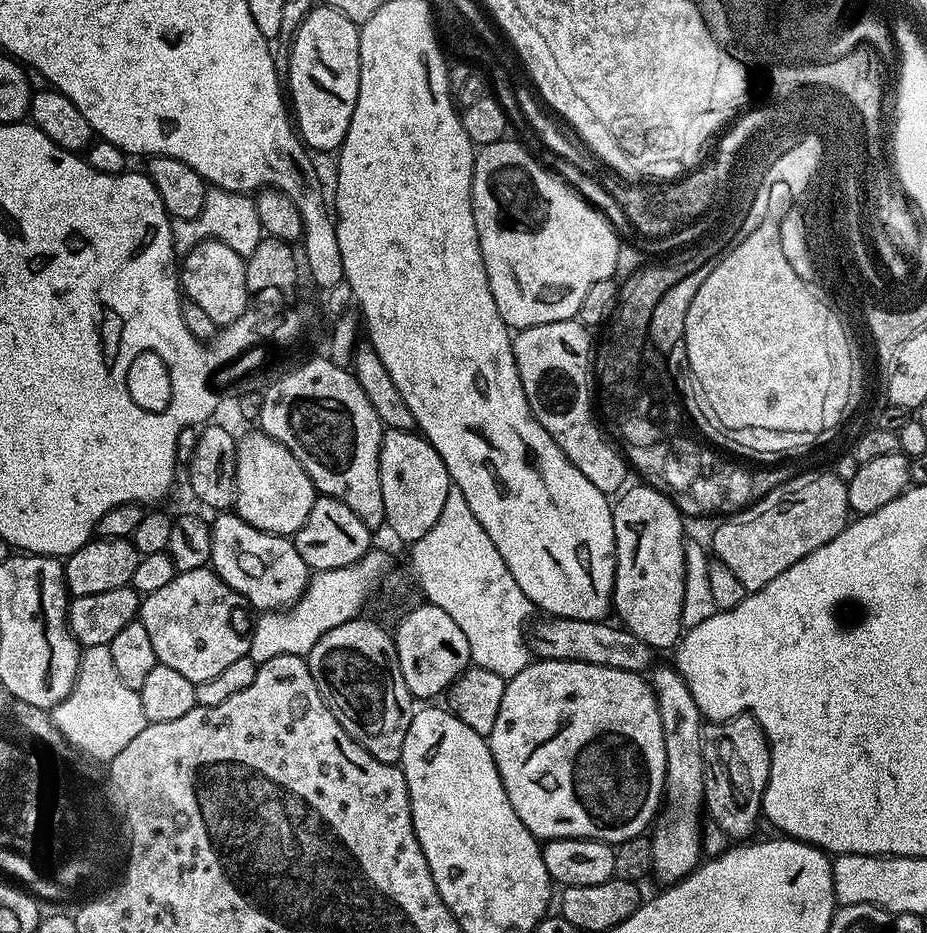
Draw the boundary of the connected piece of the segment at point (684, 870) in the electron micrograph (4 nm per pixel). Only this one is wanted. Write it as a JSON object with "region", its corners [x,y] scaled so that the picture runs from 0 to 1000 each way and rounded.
{"region":[[[724,711],[711,712],[702,717],[701,732],[710,752],[710,763],[714,765],[714,787],[718,795],[721,856],[718,869],[715,871],[716,880],[714,875],[707,884],[708,892],[706,887],[702,893],[706,907],[703,932],[707,942],[712,942],[713,949],[720,950],[738,943],[757,922],[757,882],[755,883],[755,870],[757,875],[759,860],[757,795],[762,773],[755,766],[753,752],[749,752],[749,744],[744,744],[734,719]]]}

